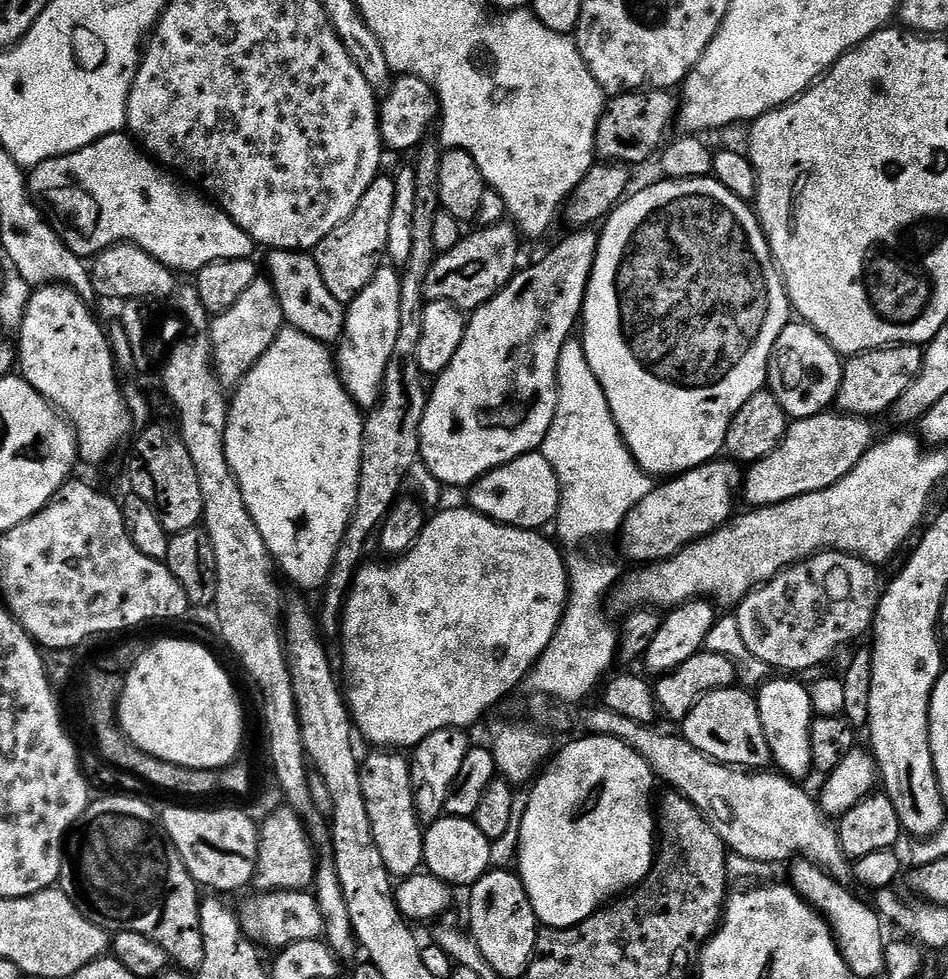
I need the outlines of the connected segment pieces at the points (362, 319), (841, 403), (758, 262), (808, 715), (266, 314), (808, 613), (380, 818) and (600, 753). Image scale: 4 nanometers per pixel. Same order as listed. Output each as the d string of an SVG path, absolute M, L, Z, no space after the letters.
M395 267L377 268L376 277L346 308L344 334L334 352L336 374L361 410L371 410L379 404L390 354L394 354L394 342L398 342L398 322L402 310L400 277L401 273Z
M894 344L887 348L874 348L870 352L861 352L851 357L843 365L844 373L838 386L834 401L839 411L849 416L876 418L879 412L895 409L898 398L906 394L906 386L914 382L920 372L923 347L914 344Z
M664 178L659 182L661 184L652 184L641 192L633 191L603 221L604 232L599 233L600 245L596 251L588 293L584 299L582 343L586 350L586 362L590 362L590 370L594 370L594 378L598 378L606 394L606 402L610 402L614 422L622 434L624 444L632 451L632 457L649 476L671 478L708 464L724 452L726 434L730 430L734 414L738 414L745 402L767 385L768 363L772 357L774 342L778 342L778 334L782 334L782 330L790 323L793 311L788 290L784 287L784 277L780 275L780 268L776 265L768 245L768 235L762 230L760 218L749 201L730 194L730 190L726 190L726 186L722 186L714 178Z
M784 674L777 677L777 680L765 679L755 693L758 714L762 718L762 730L772 751L775 767L789 780L804 782L804 779L814 772L810 754L810 730L814 713L808 693L809 685L799 684L796 681L799 679L789 678Z
M258 278L250 282L250 287L230 306L230 310L213 315L210 320L212 337L212 362L220 383L225 386L239 384L241 378L256 365L258 358L274 342L274 338L285 327L284 311L278 302L271 279Z
M821 550L779 572L767 584L752 589L735 605L734 615L738 630L742 630L742 638L746 641L746 650L767 664L769 669L784 674L800 674L796 672L806 671L808 664L815 662L816 648L844 648L855 636L867 637L882 595L882 580L880 584L880 576L876 572L879 571L861 556L835 550Z
M372 750L360 765L362 798L366 798L366 814L370 814L370 830L374 830L374 846L382 853L382 862L393 878L413 876L424 863L425 829L416 812L416 793L412 790L412 765L400 750Z
M584 734L581 737L581 740L570 741L561 752L559 749L551 763L539 773L538 779L531 785L533 788L532 793L528 796L528 805L525 808L523 805L522 815L518 820L518 832L520 828L518 875L520 881L526 886L526 894L534 906L536 919L544 928L573 928L575 924L589 920L594 913L599 912L613 898L635 889L647 878L648 872L652 868L652 861L658 851L658 820L654 815L654 800L652 804L652 787L658 784L658 780L652 767L646 762L646 758L642 758L642 754L638 754L633 748L626 746L626 742L622 742L618 738L591 734Z

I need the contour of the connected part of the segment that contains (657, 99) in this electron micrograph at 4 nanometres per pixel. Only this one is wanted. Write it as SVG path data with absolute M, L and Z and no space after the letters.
M650 88L638 92L623 92L621 96L611 97L604 105L604 113L598 122L596 131L596 155L601 161L615 162L625 166L640 164L643 160L648 160L661 151L666 137L669 135L668 123L673 123L674 113L678 108L677 97L672 97L671 91L663 88Z

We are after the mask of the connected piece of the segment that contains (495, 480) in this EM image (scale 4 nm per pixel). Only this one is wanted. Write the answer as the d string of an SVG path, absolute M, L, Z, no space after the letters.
M528 452L519 456L502 467L479 476L475 484L471 485L471 507L496 520L499 524L511 524L513 528L530 528L544 530L551 525L556 518L556 511L560 505L560 487L558 478L546 462L546 458L539 452Z

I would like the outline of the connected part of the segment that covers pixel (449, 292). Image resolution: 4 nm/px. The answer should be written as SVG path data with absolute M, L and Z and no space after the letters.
M501 222L477 227L477 232L461 235L454 250L439 253L426 274L424 294L428 300L450 302L465 310L481 308L493 300L518 271L521 233L515 224Z

